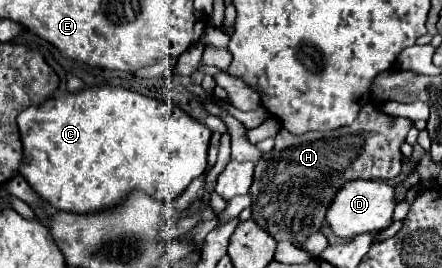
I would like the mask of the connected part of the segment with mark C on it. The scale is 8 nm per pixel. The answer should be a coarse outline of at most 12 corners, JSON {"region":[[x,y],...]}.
{"region":[[109,85],[19,113],[21,175],[71,213],[171,203],[213,135]]}

